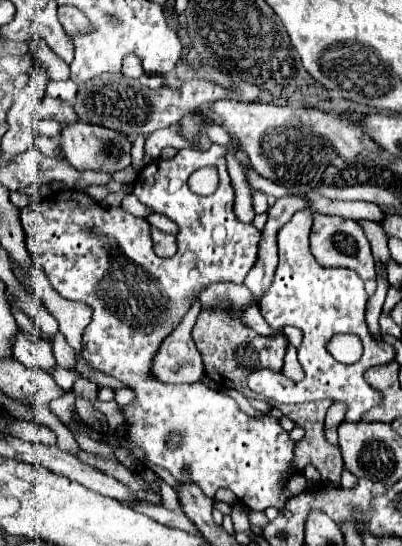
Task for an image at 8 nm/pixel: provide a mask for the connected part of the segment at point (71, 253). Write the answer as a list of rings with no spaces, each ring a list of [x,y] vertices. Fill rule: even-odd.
[[[216,144],[210,146],[206,152],[180,150],[178,156],[170,160],[158,158],[140,170],[138,180],[134,184],[138,200],[146,204],[150,210],[162,212],[178,224],[178,252],[172,258],[160,258],[154,254],[150,226],[144,218],[136,218],[122,208],[102,208],[96,200],[90,200],[90,196],[82,190],[64,190],[54,194],[52,198],[38,200],[38,204],[30,202],[20,210],[20,220],[26,232],[25,244],[31,260],[35,266],[44,271],[54,290],[66,300],[84,302],[92,308],[94,316],[84,330],[82,358],[90,368],[114,376],[116,380],[132,388],[134,400],[132,404],[122,406],[120,412],[126,418],[124,432],[128,440],[132,440],[136,446],[144,450],[144,460],[166,468],[176,480],[198,484],[208,498],[214,498],[214,492],[220,486],[224,486],[234,490],[238,500],[246,504],[250,510],[264,510],[268,506],[276,506],[279,512],[284,512],[289,518],[292,513],[284,510],[284,506],[294,494],[289,492],[284,484],[288,483],[294,440],[290,440],[288,432],[282,430],[278,420],[272,416],[262,416],[262,418],[246,416],[230,396],[212,390],[204,382],[166,384],[152,374],[152,360],[158,354],[162,340],[182,322],[182,318],[190,310],[192,298],[198,298],[210,282],[236,282],[236,284],[244,282],[246,274],[258,260],[260,232],[252,224],[236,220],[232,212],[234,190],[230,184],[230,176],[226,172],[224,154],[226,150]],[[210,164],[218,166],[218,176],[220,176],[218,190],[212,196],[198,196],[190,192],[188,188],[190,174]],[[248,228],[254,230],[252,238],[248,236]],[[174,430],[184,434],[184,442],[171,447],[167,443],[167,438]]]

